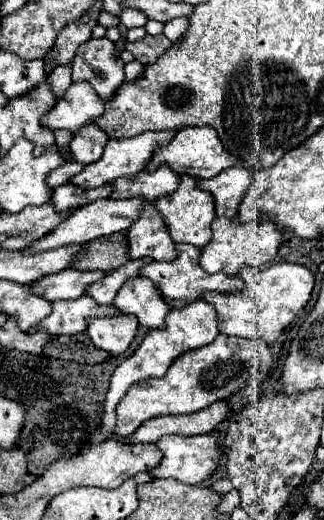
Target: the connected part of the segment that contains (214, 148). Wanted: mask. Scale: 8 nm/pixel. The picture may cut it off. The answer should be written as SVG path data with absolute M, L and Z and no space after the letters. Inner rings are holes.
M211 126L183 128L183 130L175 132L173 138L167 144L163 144L163 146L159 146L159 150L155 150L155 154L151 156L151 160L145 164L145 170L147 172L155 172L161 164L169 164L169 168L175 174L179 174L179 176L185 174L185 176L195 176L195 178L213 178L215 174L219 174L225 168L239 166L239 162L235 160L235 156L231 156L223 148L217 132Z

